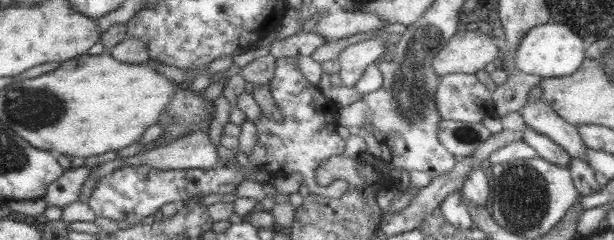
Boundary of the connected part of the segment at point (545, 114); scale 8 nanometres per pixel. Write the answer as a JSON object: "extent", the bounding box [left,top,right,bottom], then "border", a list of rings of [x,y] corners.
{"extent":[518,99,587,162],"border":[[[541,99],[526,104],[518,111],[523,122],[556,142],[571,157],[586,162],[587,147],[582,143],[576,126],[558,117]]]}

